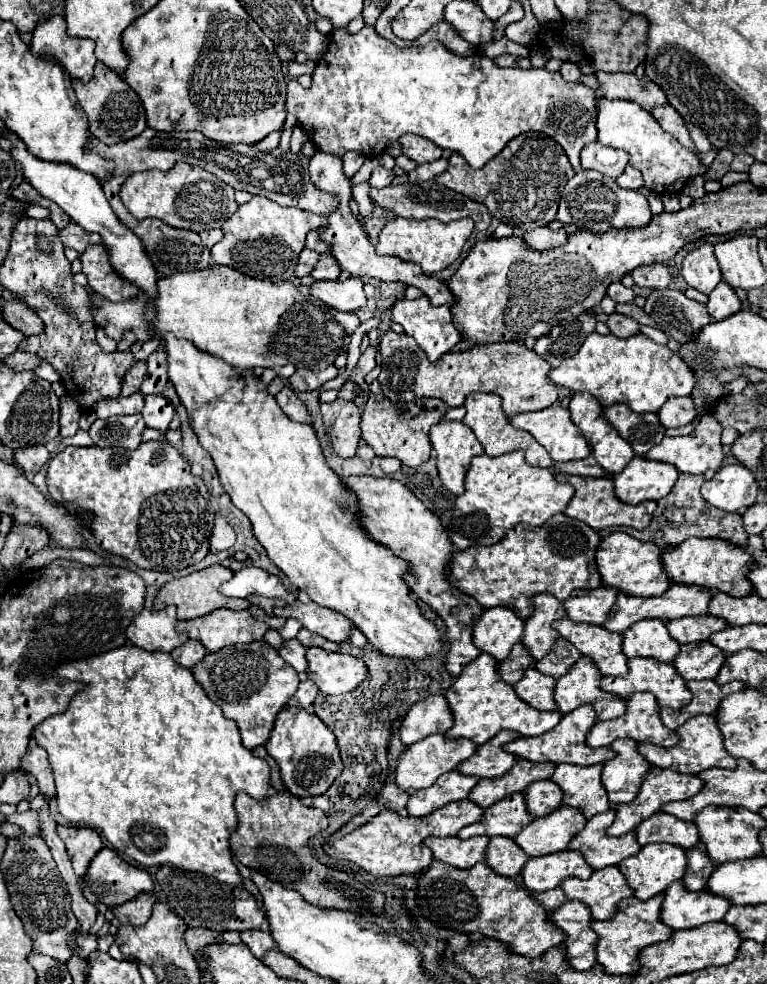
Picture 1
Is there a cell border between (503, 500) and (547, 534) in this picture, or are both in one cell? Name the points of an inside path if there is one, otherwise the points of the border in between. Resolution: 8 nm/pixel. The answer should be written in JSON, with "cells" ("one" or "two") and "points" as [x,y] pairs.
{"cells":"two","points":[[473,546],[492,546],[499,542],[501,538],[504,538],[511,528],[520,523],[525,523],[532,527],[542,526],[552,515],[563,513]]}

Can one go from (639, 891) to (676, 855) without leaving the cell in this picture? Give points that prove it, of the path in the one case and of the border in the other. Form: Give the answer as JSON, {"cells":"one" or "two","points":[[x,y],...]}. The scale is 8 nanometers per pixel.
{"cells":"one","points":[[658,886],[678,861]]}

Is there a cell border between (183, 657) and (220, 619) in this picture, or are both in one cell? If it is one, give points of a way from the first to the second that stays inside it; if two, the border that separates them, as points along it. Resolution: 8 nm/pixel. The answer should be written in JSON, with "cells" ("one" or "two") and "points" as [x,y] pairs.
{"cells":"two","points":[[188,639],[195,639],[199,640],[199,642],[202,642],[203,646],[207,649],[208,653]]}

